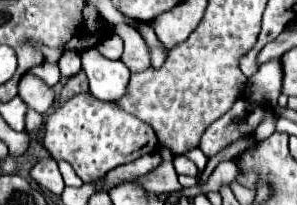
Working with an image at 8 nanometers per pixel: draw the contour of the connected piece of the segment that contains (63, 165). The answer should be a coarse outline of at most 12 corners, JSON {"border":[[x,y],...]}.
{"border":[[59,162],[65,186],[81,186],[69,162]]}

